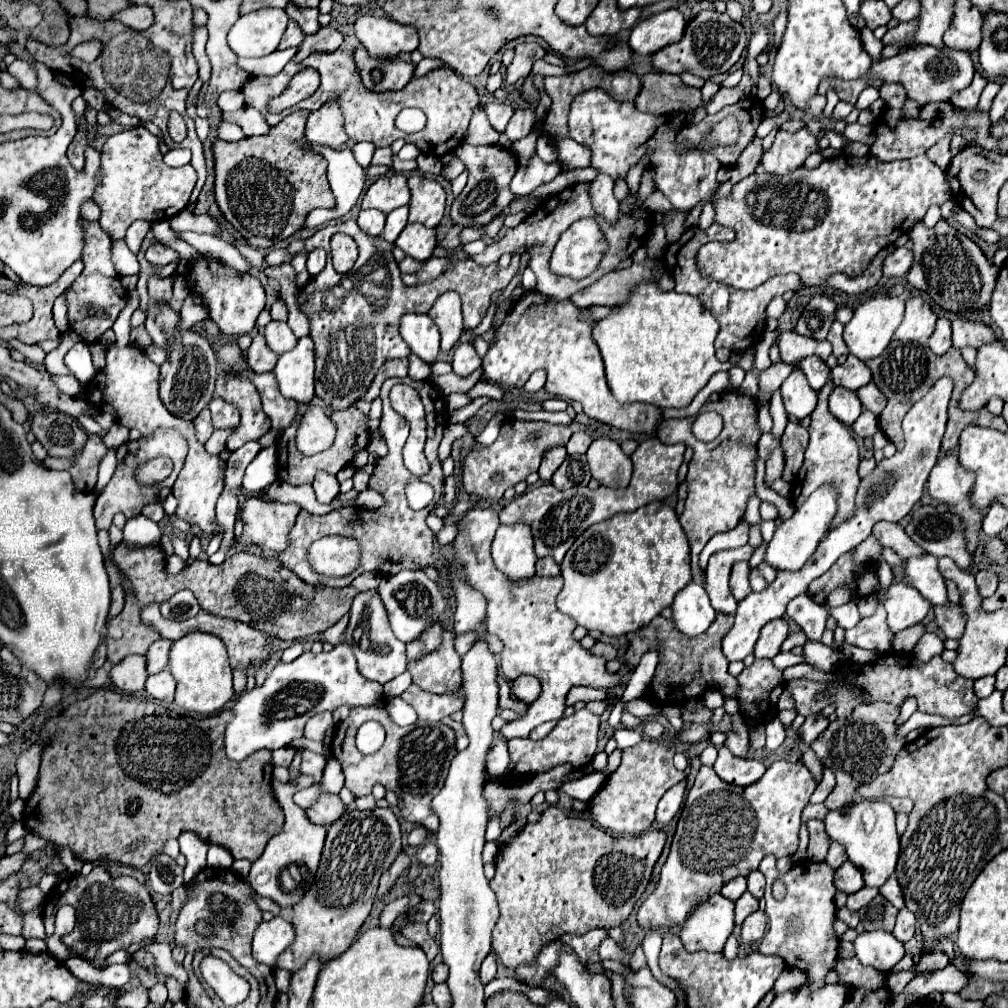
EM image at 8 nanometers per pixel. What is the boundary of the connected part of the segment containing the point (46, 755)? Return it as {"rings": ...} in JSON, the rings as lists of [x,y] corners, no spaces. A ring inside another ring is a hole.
{"rings":[[[102,688],[102,690],[94,692],[90,698],[72,704],[60,716],[54,716],[44,724],[44,730],[42,730],[44,752],[42,752],[40,772],[38,772],[38,780],[36,780],[36,790],[30,794],[30,798],[26,802],[28,812],[24,808],[24,814],[22,814],[24,826],[28,822],[28,830],[32,834],[36,834],[36,836],[40,836],[40,838],[44,838],[52,844],[68,846],[76,854],[76,858],[80,858],[82,862],[108,860],[108,862],[122,862],[122,864],[140,868],[148,862],[148,858],[152,858],[152,854],[154,856],[158,854],[156,848],[160,848],[162,842],[166,842],[170,838],[176,838],[184,830],[196,832],[206,842],[226,846],[232,852],[234,858],[246,858],[246,860],[254,862],[264,852],[264,846],[268,844],[268,840],[282,830],[284,814],[282,814],[282,808],[272,794],[272,762],[270,762],[268,750],[254,752],[252,756],[248,756],[248,760],[242,760],[240,764],[232,764],[232,760],[228,760],[228,756],[224,756],[224,728],[226,728],[230,718],[232,718],[230,710],[222,710],[216,716],[210,716],[210,718],[192,718],[192,716],[186,716],[186,714],[176,714],[174,710],[164,708],[164,706],[152,702],[152,700],[122,698],[122,694],[116,694],[108,688]],[[136,838],[144,838],[146,842],[144,842],[142,848],[130,850],[130,844]]]}

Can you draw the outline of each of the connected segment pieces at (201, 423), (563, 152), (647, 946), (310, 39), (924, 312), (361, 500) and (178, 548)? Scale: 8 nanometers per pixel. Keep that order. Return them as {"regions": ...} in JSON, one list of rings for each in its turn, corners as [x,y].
{"regions":[[[[202,410],[198,414],[198,418],[194,420],[194,426],[196,426],[198,440],[204,440],[204,434],[212,434],[214,428],[212,428],[212,420],[210,420],[210,410]]],[[[564,138],[558,142],[558,160],[564,168],[572,170],[572,168],[590,166],[590,158],[592,158],[592,150],[588,146],[582,146],[572,138]]],[[[648,932],[644,942],[642,942],[642,950],[646,954],[646,960],[648,960],[648,968],[652,970],[652,974],[660,980],[660,984],[672,988],[676,992],[676,996],[682,996],[682,992],[676,988],[676,982],[670,980],[670,976],[664,976],[658,968],[658,954],[660,954],[660,944],[662,944],[662,932]]],[[[320,28],[316,36],[306,36],[302,42],[298,54],[294,56],[294,62],[302,62],[312,52],[334,52],[342,44],[342,34],[334,28]]],[[[914,296],[906,302],[906,314],[894,338],[904,342],[930,338],[934,332],[934,324],[936,324],[936,314],[930,308],[930,304],[926,304],[920,296]]],[[[364,490],[356,496],[356,506],[360,508],[376,508],[382,506],[382,496],[376,494],[374,490]]],[[[170,536],[173,549],[174,549],[174,554],[178,555],[182,559],[185,560],[189,558],[189,547],[186,539],[184,537],[177,537],[177,536]]]]}

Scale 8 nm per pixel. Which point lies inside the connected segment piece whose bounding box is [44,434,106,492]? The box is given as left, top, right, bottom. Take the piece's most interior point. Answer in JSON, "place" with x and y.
{"place":[84,471]}

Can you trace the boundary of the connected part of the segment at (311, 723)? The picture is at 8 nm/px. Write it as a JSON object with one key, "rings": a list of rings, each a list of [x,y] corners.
{"rings":[[[324,712],[324,714],[318,714],[318,716],[312,716],[304,728],[304,738],[308,740],[318,740],[322,742],[324,736],[326,736],[326,730],[334,726],[334,720],[332,720],[332,714],[330,712]]]}

